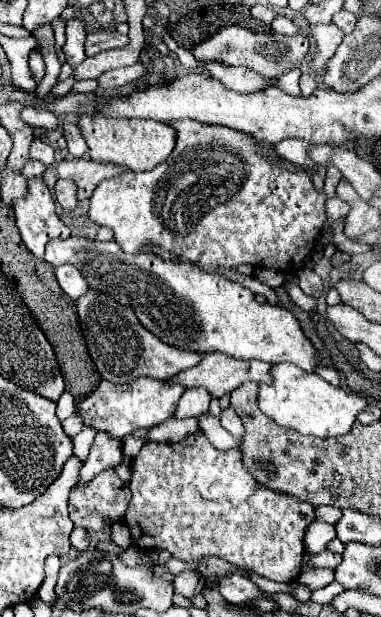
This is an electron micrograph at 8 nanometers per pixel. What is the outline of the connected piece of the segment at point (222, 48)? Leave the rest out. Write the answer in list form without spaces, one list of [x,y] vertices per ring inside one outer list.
[[[230,25],[214,33],[212,37],[204,39],[202,43],[194,45],[190,53],[194,59],[198,59],[202,65],[206,61],[218,61],[230,67],[248,67],[256,71],[262,77],[280,77],[288,73],[290,69],[298,67],[308,51],[308,43],[304,41],[304,35],[280,35],[280,33],[254,33],[250,29],[244,29],[240,25]]]

